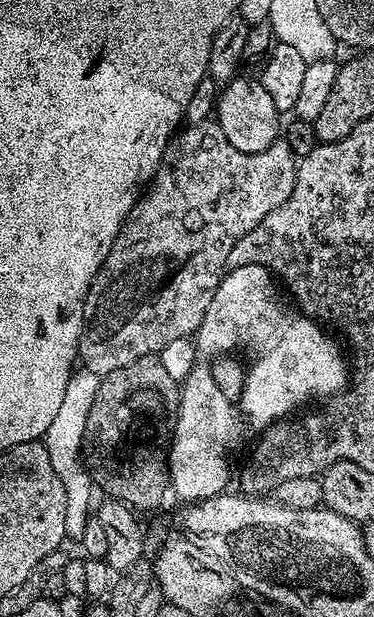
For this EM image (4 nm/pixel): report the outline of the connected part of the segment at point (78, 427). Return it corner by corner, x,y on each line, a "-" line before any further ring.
86,368
76,369
69,380
69,388
65,388
65,400
61,400
61,408
57,411
53,424
49,424
45,435
49,464
53,464
53,472
57,472
57,480
61,480
61,488
65,488
67,501
65,528
67,538
71,540
82,539
86,522
93,510
93,502
91,506
93,483
84,459
83,462
79,459
79,453
82,455
85,450
89,412
93,408
93,400
97,400
97,388
100,381
100,375
89,372

